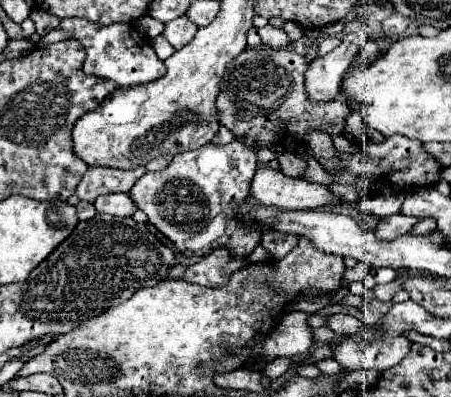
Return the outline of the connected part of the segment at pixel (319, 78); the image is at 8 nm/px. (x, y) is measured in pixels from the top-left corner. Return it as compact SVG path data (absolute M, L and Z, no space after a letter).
M342 38L342 44L328 52L326 56L318 56L310 62L306 70L306 92L312 102L328 102L338 98L340 84L348 68L352 66L359 47Z

